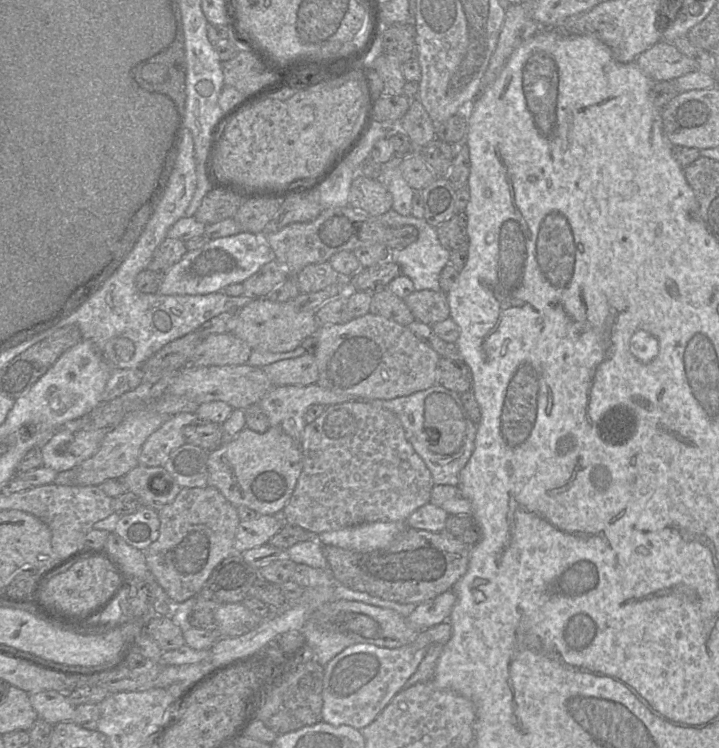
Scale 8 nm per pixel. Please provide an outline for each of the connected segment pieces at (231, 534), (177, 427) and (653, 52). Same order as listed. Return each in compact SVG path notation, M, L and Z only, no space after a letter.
M214 487L181 488L175 499L158 511L159 536L144 551L146 564L174 605L196 596L209 579L214 568L236 552L234 540L240 519L237 509Z
M181 412L170 416L143 444L138 457L139 465L163 466L170 453L186 443L183 429L196 418L196 413L190 412Z
M663 40L641 53L635 62L653 82L673 81L697 69L692 59Z

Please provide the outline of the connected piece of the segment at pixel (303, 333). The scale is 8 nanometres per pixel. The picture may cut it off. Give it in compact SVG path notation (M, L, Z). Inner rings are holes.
M267 297L253 300L236 312L236 325L229 333L246 342L252 350L263 349L273 353L290 352L307 337L316 334L320 325L316 313L302 311L291 302L275 302Z

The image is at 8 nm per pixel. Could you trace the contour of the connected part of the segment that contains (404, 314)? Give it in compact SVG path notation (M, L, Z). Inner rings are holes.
M388 288L375 292L372 296L369 312L408 326L415 318L405 301Z

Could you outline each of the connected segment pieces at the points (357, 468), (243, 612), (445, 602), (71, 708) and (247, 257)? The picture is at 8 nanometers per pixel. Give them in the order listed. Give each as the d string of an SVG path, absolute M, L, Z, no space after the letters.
M351 399L327 406L316 420L306 424L301 441L301 449L304 456L302 472L290 499L283 508L282 520L284 523L298 525L316 536L322 532L337 531L345 527L363 523L377 521L406 522L412 512L430 501L431 490L434 485L431 473L422 458L415 452L410 442L406 439L399 418L389 410L373 406L371 401Z
M242 602L222 604L215 612L217 633L222 637L241 636L256 628L262 619Z
M449 589L436 598L417 605L406 618L413 629L426 630L446 621L456 601L453 590Z
M47 690L29 694L38 718L44 719L53 726L74 720L76 706L69 701L67 694Z
M241 231L209 241L203 247L187 251L182 259L164 274L157 291L161 295L205 295L223 291L231 284L244 283L274 257L261 236Z

